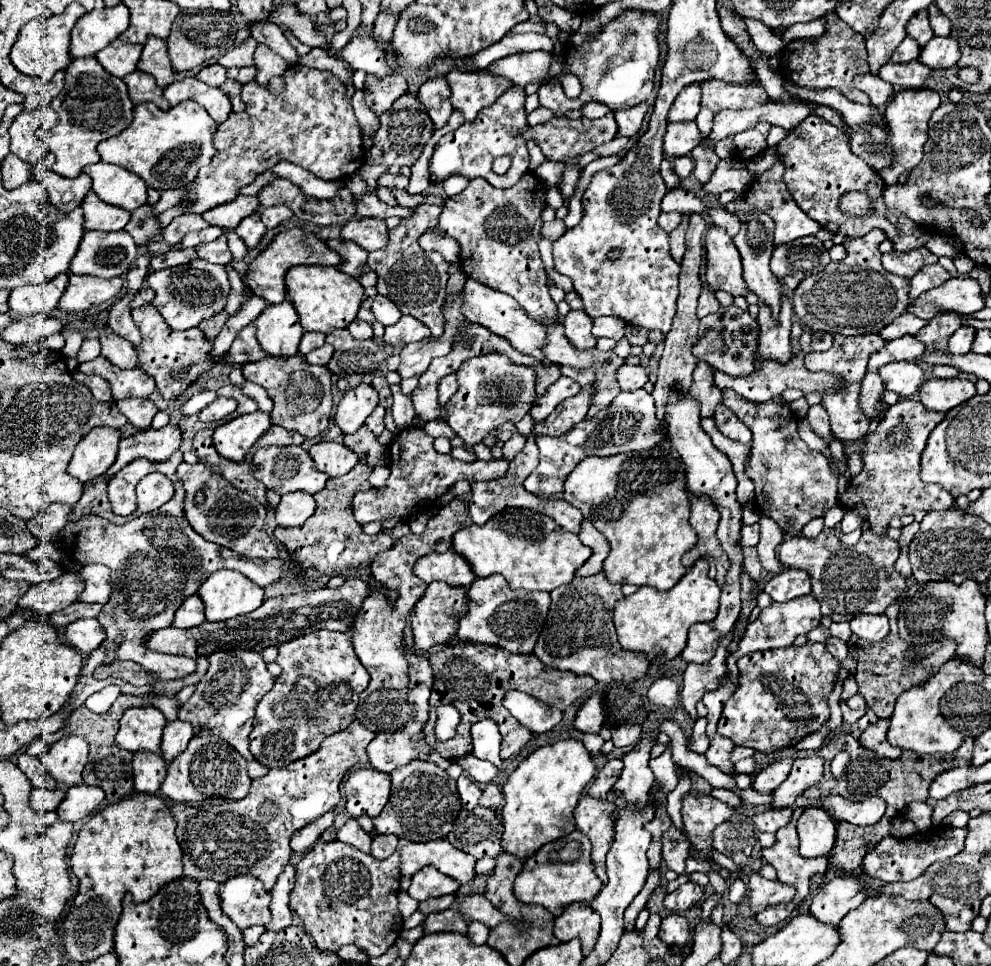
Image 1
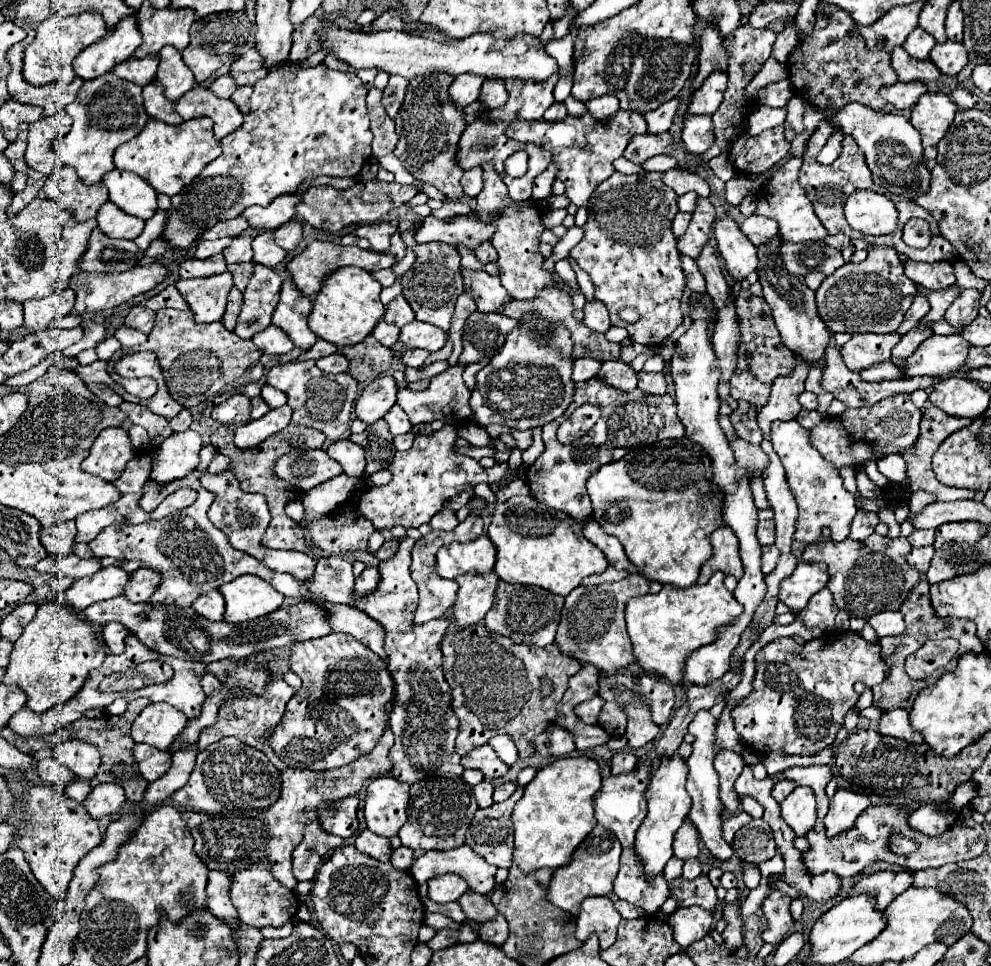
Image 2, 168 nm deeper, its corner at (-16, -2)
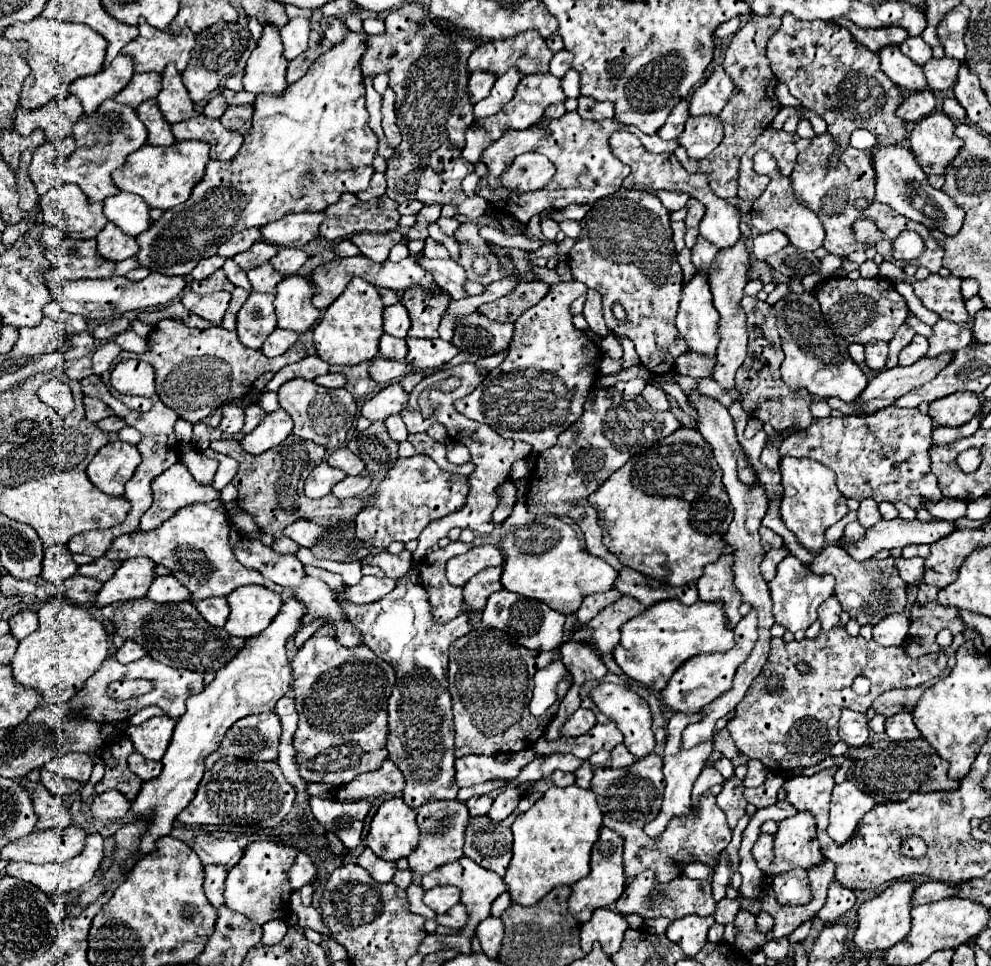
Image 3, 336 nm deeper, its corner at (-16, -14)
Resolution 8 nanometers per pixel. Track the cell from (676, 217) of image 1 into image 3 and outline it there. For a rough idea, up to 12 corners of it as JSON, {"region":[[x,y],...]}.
{"region":[[672,222],[676,252],[684,248],[684,222]]}

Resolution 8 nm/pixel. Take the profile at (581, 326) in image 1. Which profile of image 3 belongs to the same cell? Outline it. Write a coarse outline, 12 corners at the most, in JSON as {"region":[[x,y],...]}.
{"region":[[596,290],[586,292],[584,316],[588,326],[606,336],[602,298]]}

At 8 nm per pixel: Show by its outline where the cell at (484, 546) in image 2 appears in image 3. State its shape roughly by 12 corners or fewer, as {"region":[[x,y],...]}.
{"region":[[474,546],[446,564],[448,582],[464,586],[484,568],[500,566],[500,548]]}

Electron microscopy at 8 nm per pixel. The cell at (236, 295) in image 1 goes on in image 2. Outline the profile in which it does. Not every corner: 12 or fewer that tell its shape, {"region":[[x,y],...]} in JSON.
{"region":[[254,264],[228,266],[236,288],[244,292],[252,276]]}

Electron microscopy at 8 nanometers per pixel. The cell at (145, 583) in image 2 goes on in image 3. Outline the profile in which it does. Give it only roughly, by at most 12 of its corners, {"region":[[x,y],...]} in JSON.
{"region":[[158,576],[146,598],[182,602],[188,588],[172,576]]}

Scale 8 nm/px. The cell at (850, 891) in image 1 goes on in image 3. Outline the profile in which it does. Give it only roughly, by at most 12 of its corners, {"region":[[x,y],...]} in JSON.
{"region":[[926,882],[912,902],[926,904],[952,898],[958,886],[946,882]]}

